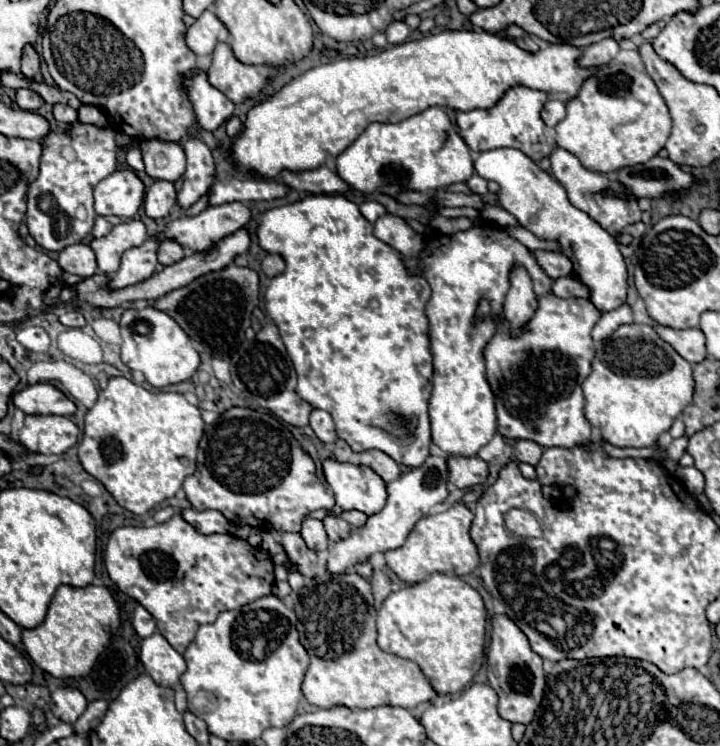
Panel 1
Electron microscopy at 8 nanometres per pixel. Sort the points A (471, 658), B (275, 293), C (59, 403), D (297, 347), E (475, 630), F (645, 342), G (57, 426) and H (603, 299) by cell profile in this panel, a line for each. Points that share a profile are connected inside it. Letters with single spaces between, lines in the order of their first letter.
A E
B D
C
F
G
H

